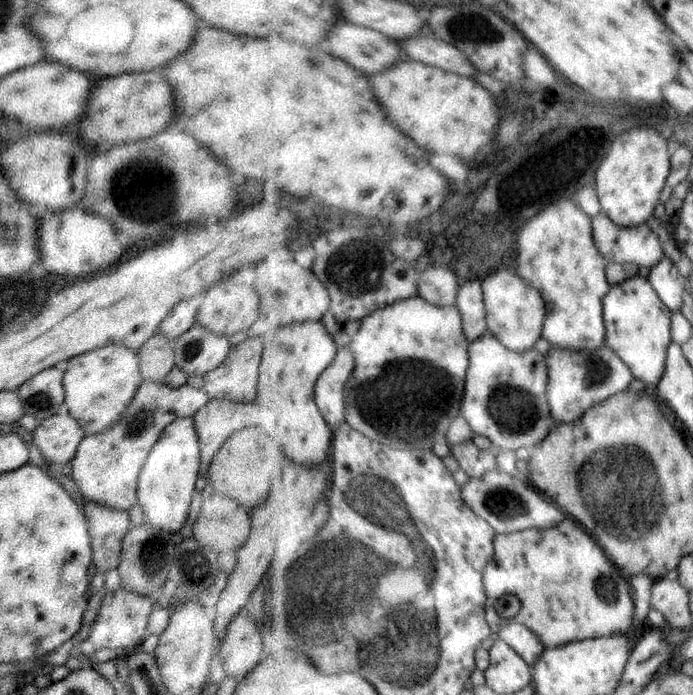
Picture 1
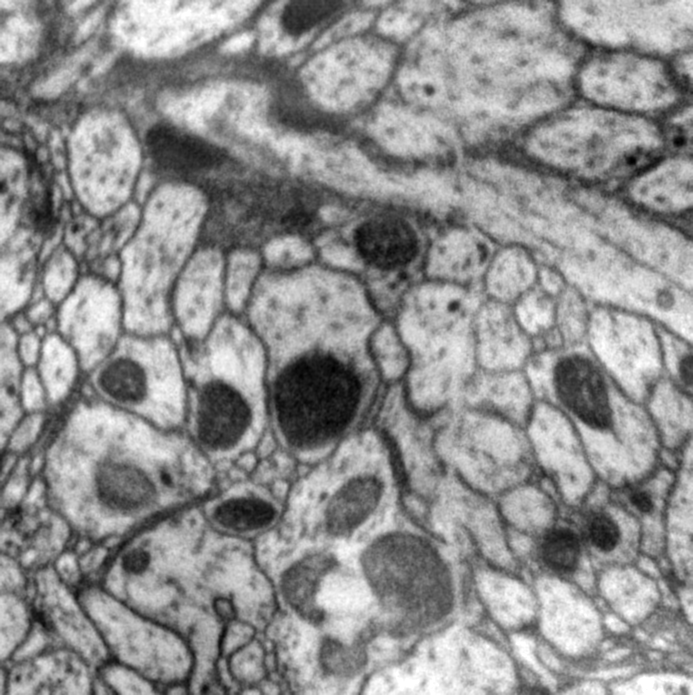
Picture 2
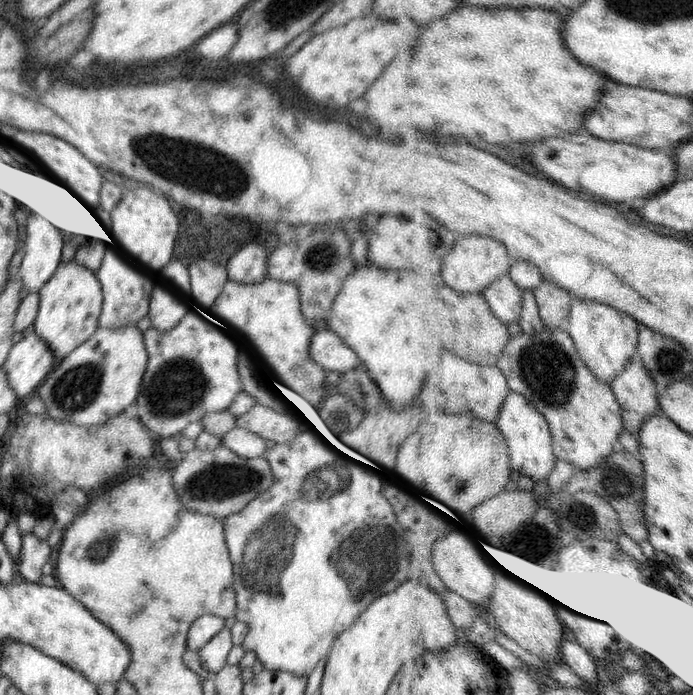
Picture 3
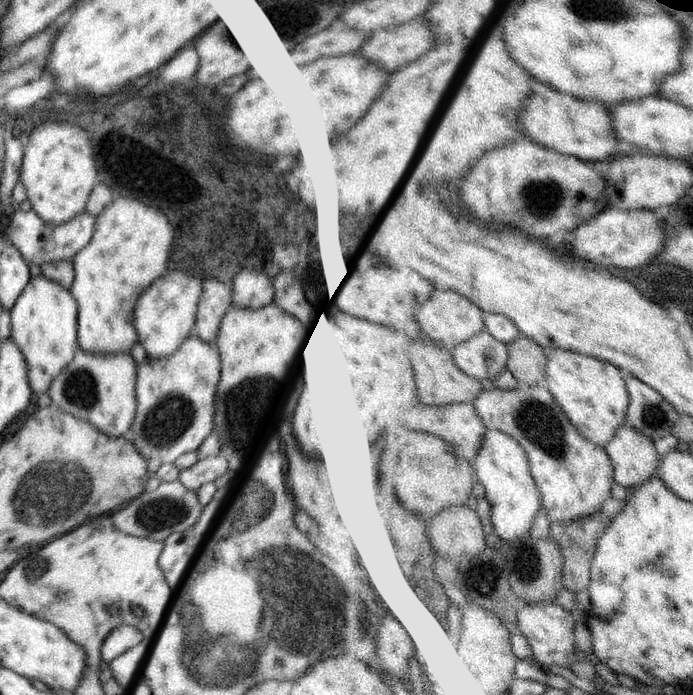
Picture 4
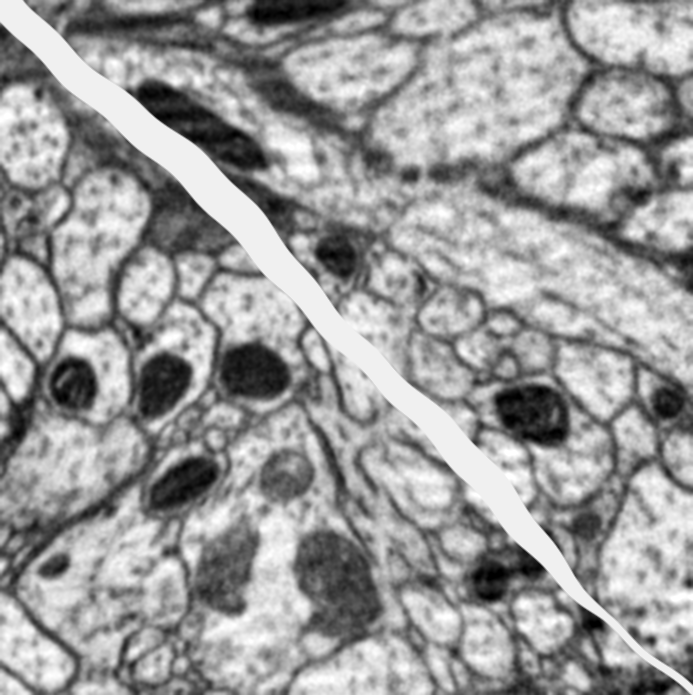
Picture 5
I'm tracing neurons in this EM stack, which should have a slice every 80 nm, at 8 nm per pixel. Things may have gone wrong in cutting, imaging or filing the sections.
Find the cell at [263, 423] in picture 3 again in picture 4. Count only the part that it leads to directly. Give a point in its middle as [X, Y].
[203, 472]

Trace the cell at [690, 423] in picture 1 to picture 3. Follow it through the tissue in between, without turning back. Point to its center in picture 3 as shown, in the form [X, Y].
[30, 368]

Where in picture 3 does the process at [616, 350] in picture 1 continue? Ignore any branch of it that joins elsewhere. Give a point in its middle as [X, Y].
[70, 309]

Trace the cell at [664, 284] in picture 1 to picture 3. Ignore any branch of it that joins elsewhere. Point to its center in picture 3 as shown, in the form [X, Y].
[44, 255]

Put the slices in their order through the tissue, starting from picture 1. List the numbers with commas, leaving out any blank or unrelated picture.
1, 4, 2, 5, 3

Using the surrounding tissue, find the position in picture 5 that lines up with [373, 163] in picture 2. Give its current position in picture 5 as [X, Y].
[334, 175]

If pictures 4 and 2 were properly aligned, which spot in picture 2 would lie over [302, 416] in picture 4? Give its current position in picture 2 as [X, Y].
[413, 398]

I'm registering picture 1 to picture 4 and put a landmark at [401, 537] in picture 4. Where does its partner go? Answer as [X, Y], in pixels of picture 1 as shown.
[262, 531]

